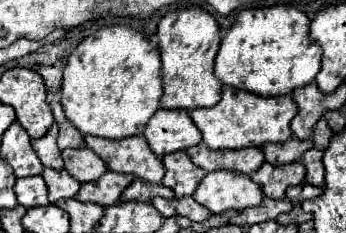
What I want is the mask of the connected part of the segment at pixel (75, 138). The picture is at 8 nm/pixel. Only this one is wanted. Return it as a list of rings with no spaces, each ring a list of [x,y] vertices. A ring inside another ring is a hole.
[[[52,101],[50,103],[50,109],[52,109],[52,115],[58,123],[58,129],[60,129],[60,135],[58,135],[58,149],[64,151],[66,147],[84,147],[84,137],[82,133],[64,117],[64,111],[62,111],[62,105],[60,101]]]

